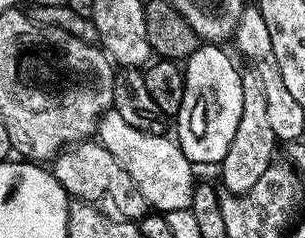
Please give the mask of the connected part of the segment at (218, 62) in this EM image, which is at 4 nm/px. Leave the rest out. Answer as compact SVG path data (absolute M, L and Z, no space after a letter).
M216 43L201 44L183 66L186 95L182 95L182 107L174 118L174 137L186 159L196 167L221 164L242 117L242 73L220 49L223 48Z

